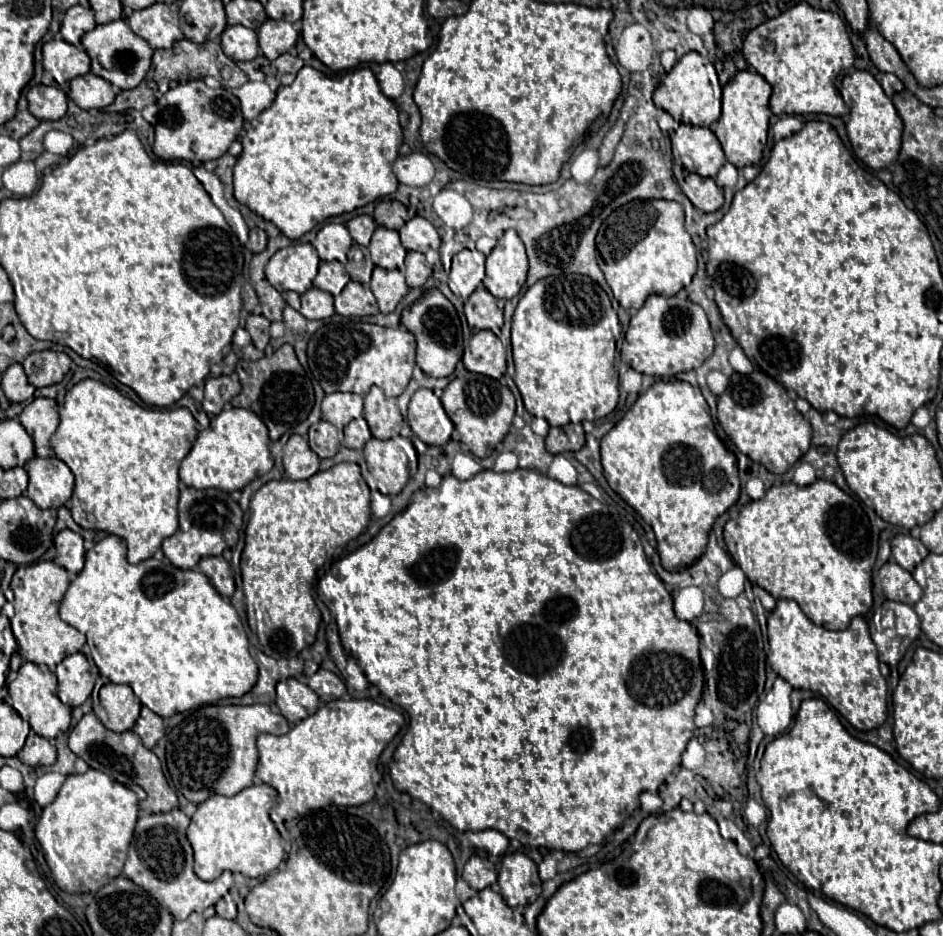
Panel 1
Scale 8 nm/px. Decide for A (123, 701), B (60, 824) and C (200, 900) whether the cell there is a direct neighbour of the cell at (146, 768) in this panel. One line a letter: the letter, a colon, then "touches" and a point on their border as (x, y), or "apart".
A: touches (117, 731)
B: touches (111, 777)
C: touches (159, 812)

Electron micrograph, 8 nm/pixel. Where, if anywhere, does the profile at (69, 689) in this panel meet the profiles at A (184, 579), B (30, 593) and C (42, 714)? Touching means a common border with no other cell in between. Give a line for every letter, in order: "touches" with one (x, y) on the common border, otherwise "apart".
A: touches (90, 660)
B: touches (67, 656)
C: touches (57, 693)

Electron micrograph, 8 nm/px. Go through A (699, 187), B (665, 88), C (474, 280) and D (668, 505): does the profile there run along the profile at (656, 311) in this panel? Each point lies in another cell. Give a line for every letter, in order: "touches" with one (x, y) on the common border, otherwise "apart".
A: apart
B: apart
C: apart
D: touches (667, 378)

